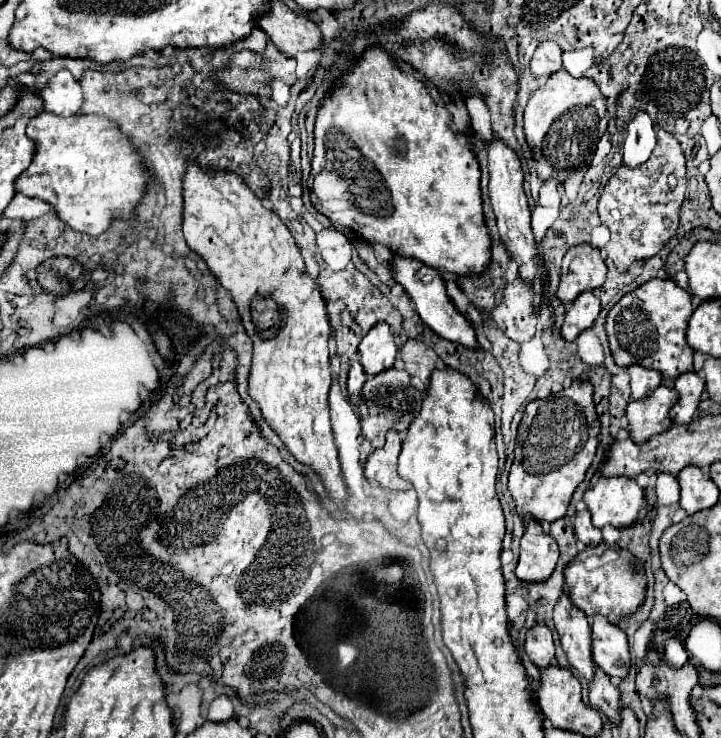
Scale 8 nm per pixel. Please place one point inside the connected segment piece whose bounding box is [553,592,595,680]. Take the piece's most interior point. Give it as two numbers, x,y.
573,628

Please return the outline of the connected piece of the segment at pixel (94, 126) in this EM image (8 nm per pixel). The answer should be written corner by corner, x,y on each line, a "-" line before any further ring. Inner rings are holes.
39,112
31,118
27,126
27,136
35,142
35,158
29,168
15,180
15,190
29,196
41,198
53,206
53,212
59,220
69,224
73,230
97,236
105,232
115,216
133,220
133,208
139,204
143,190
149,182
147,172
141,166
141,156
133,152
125,134
109,122
107,118
95,114
75,114
75,118
59,118
51,112

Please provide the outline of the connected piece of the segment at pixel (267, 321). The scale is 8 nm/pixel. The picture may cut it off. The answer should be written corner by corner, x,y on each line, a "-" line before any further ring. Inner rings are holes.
189,162
183,178
183,200
185,240
207,262
217,282
233,296
241,324
253,340
251,398
259,402
263,418
281,436
289,452
321,476
325,488
341,506
345,484
327,404
331,386
331,324
325,300
305,270
301,250
279,216
265,208
263,200
235,174
209,172
-
259,298
271,298
273,308
259,306
257,316
253,316
253,304

